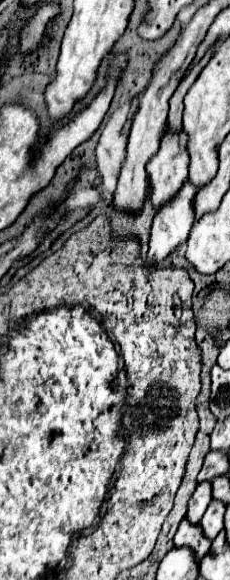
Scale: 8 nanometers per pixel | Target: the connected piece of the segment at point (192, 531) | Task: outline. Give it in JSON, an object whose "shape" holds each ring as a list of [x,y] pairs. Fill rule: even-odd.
{"shape":[[[182,521],[178,531],[176,531],[176,537],[174,537],[174,545],[176,547],[192,547],[194,553],[196,553],[196,559],[200,561],[206,551],[210,549],[210,541],[206,541],[206,535],[202,533],[202,527],[200,523],[198,525],[190,525],[190,521]]]}

